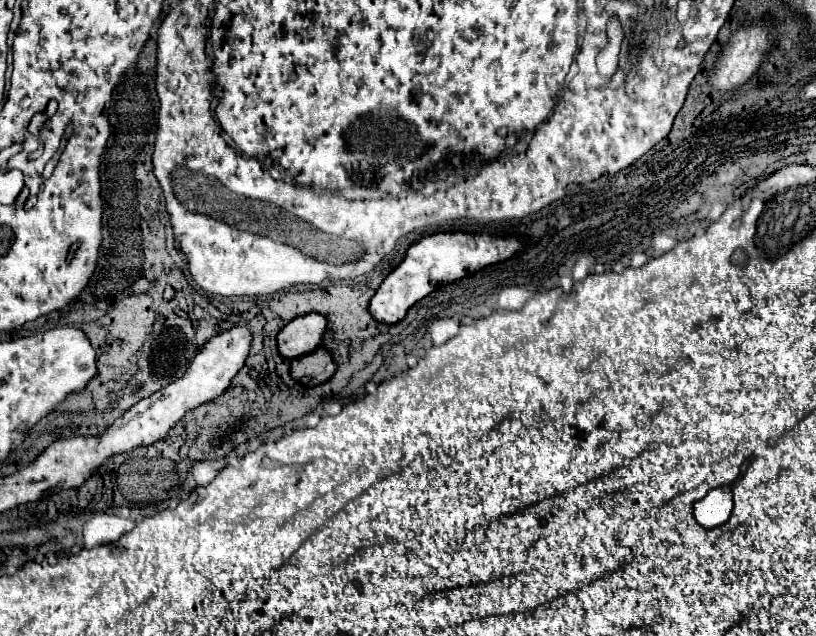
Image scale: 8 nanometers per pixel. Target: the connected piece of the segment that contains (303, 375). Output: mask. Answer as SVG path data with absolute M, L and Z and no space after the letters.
M318 346L314 352L302 358L294 358L290 370L292 378L304 386L320 386L328 382L334 376L334 372L336 372L336 362L324 346Z

